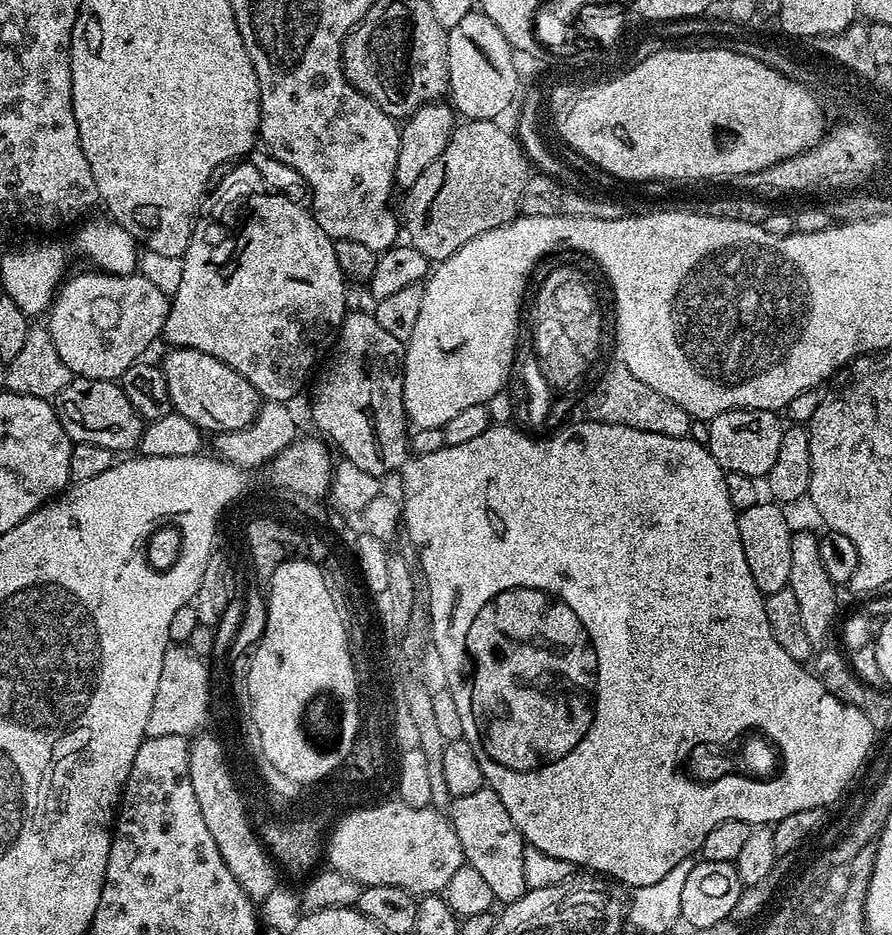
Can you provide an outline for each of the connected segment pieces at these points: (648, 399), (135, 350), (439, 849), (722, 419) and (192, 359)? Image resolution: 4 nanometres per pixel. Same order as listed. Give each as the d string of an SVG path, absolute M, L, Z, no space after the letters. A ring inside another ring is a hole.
M623 366L609 367L588 389L582 403L583 415L589 420L630 426L634 430L646 430L650 434L687 437L688 427L694 424L693 417L688 416L682 406L674 406L670 398L662 398L658 390L650 390L646 382L638 382L638 378L634 378L634 374L630 374L630 370Z
M99 270L88 271L92 272L69 275L61 283L56 297L52 299L52 307L46 313L46 327L50 338L54 338L58 354L62 354L62 362L70 366L73 377L81 380L119 381L120 375L130 370L130 366L145 355L144 351L156 339L161 339L170 297L158 290L150 278L139 274L109 276L107 272Z
M391 798L385 804L373 803L371 806L353 807L345 811L336 829L331 829L326 840L326 860L335 871L346 874L361 886L398 886L413 894L440 894L450 882L454 870L458 870L466 861L462 842L458 842L458 834L451 820L443 811L429 806L415 808Z
M739 408L718 414L706 424L707 450L725 473L737 472L753 478L767 477L770 466L774 466L774 458L778 458L778 445L782 443L785 430L785 425L780 424L778 417L776 412L757 408Z
M172 348L162 359L166 386L170 386L170 402L178 415L184 415L205 433L219 434L242 430L254 422L262 397L238 370L189 348Z

